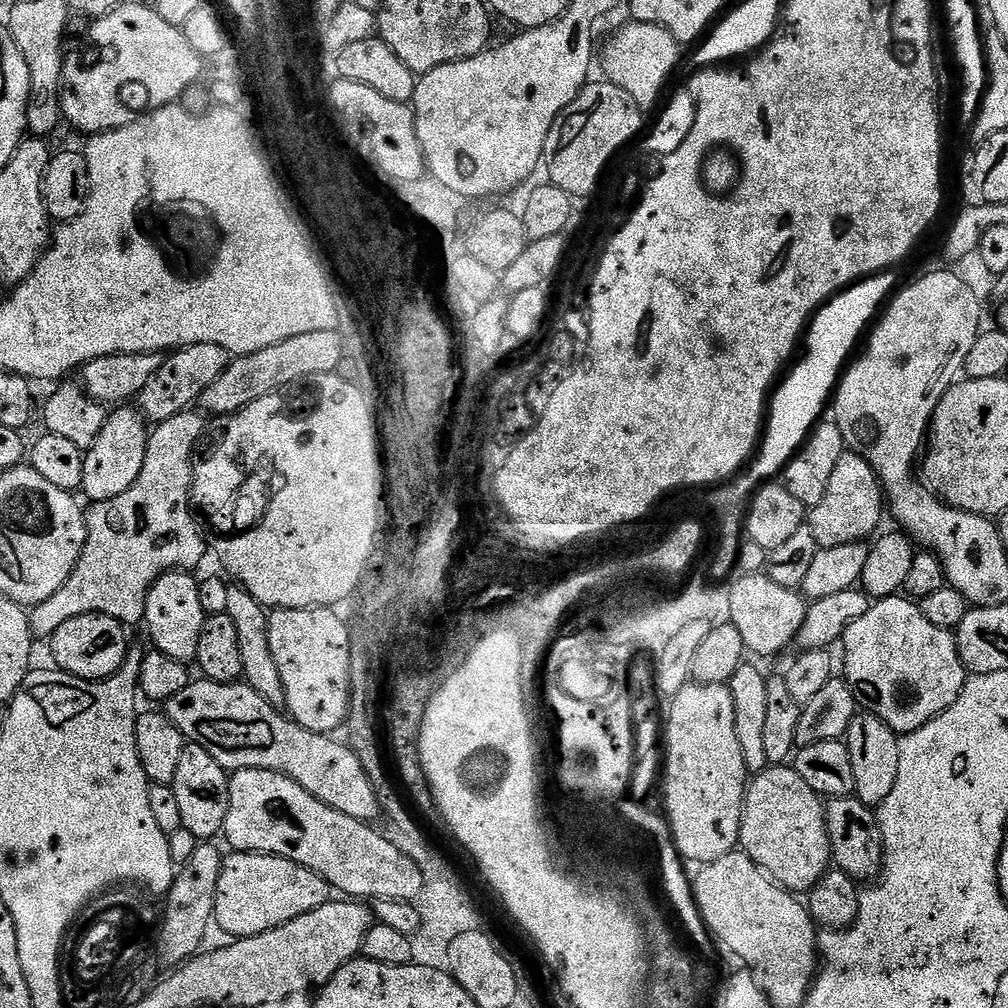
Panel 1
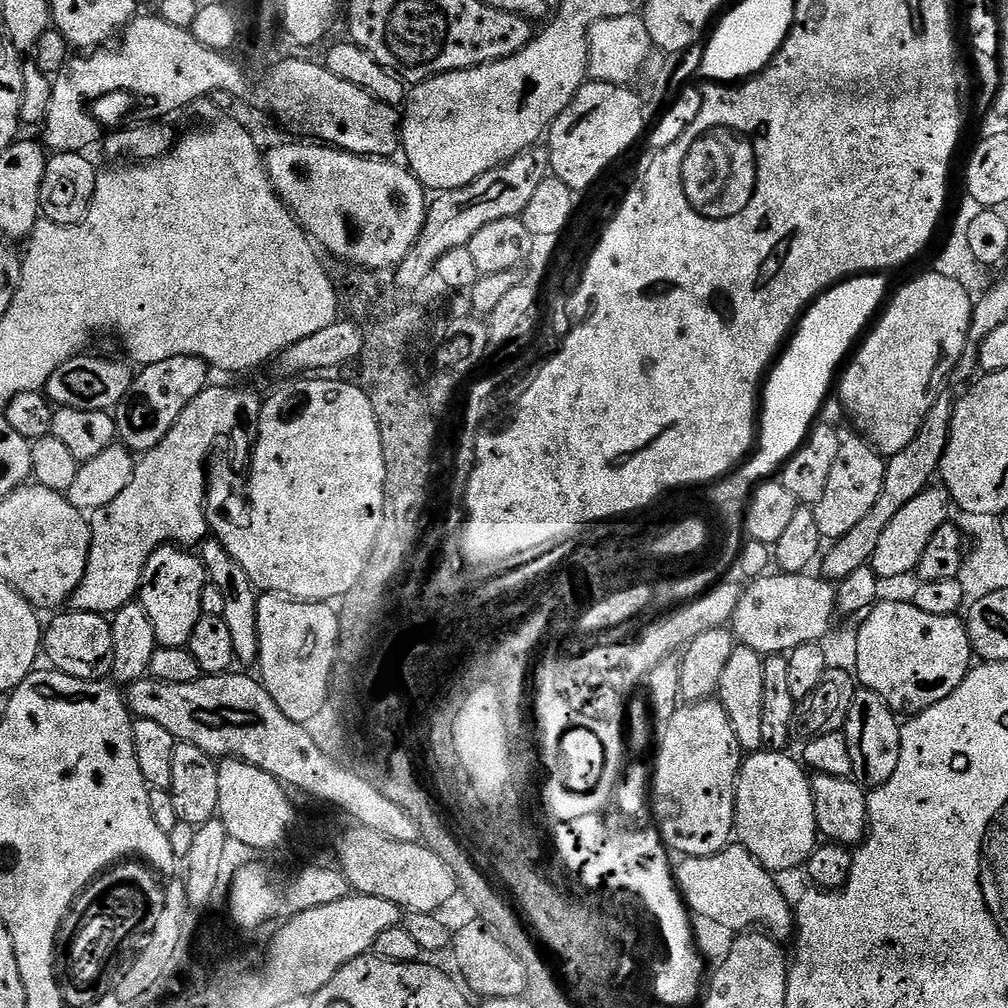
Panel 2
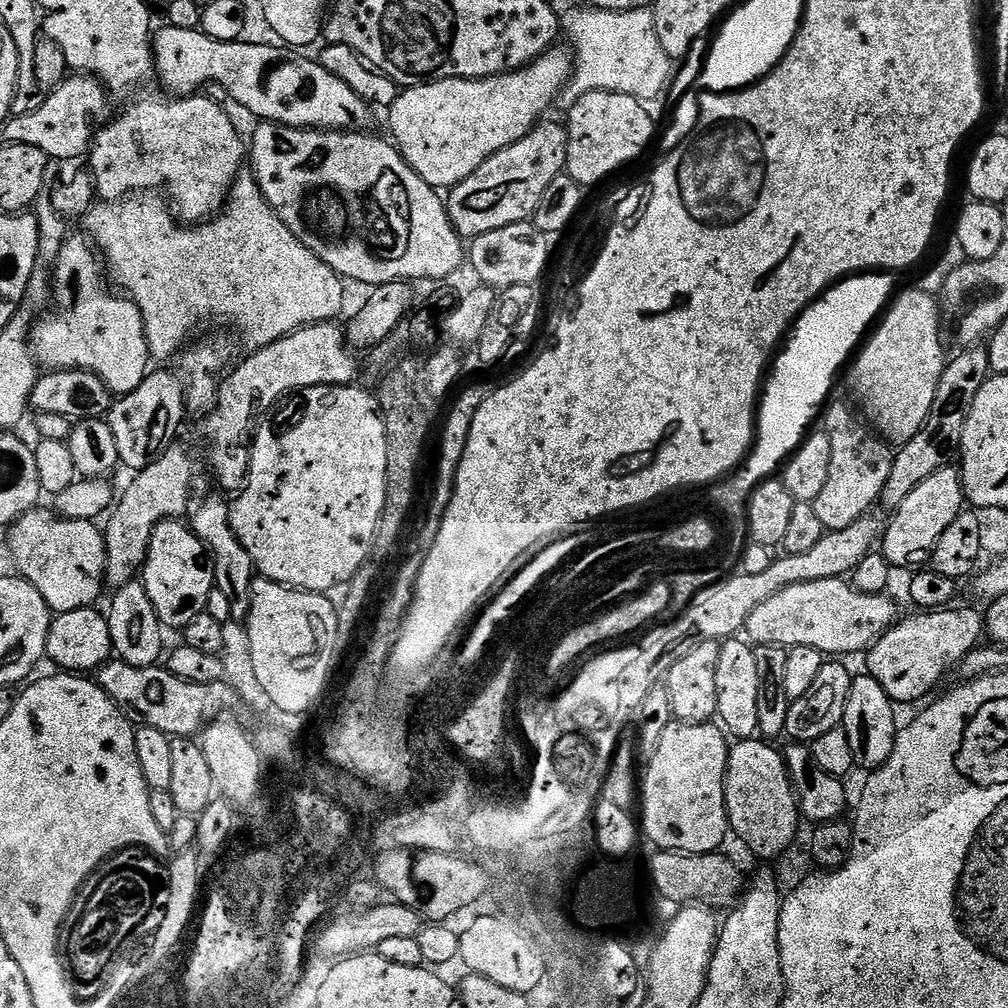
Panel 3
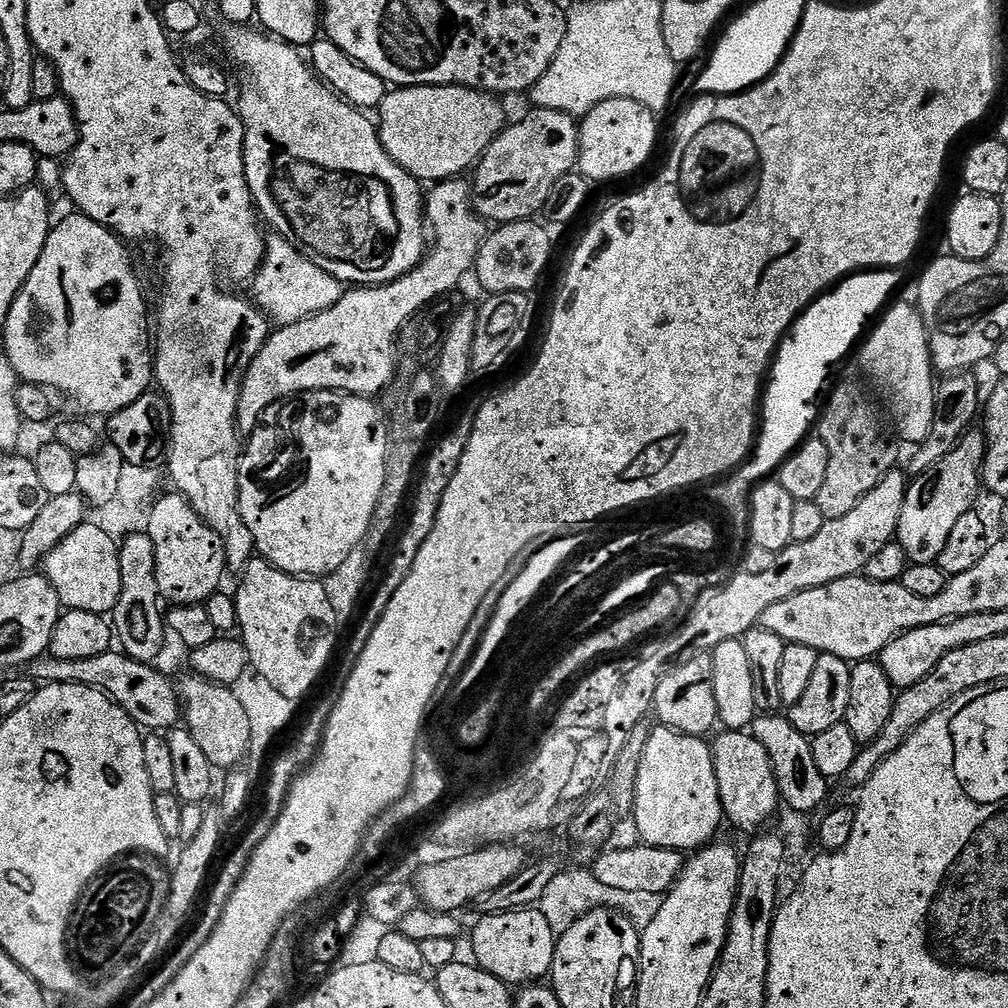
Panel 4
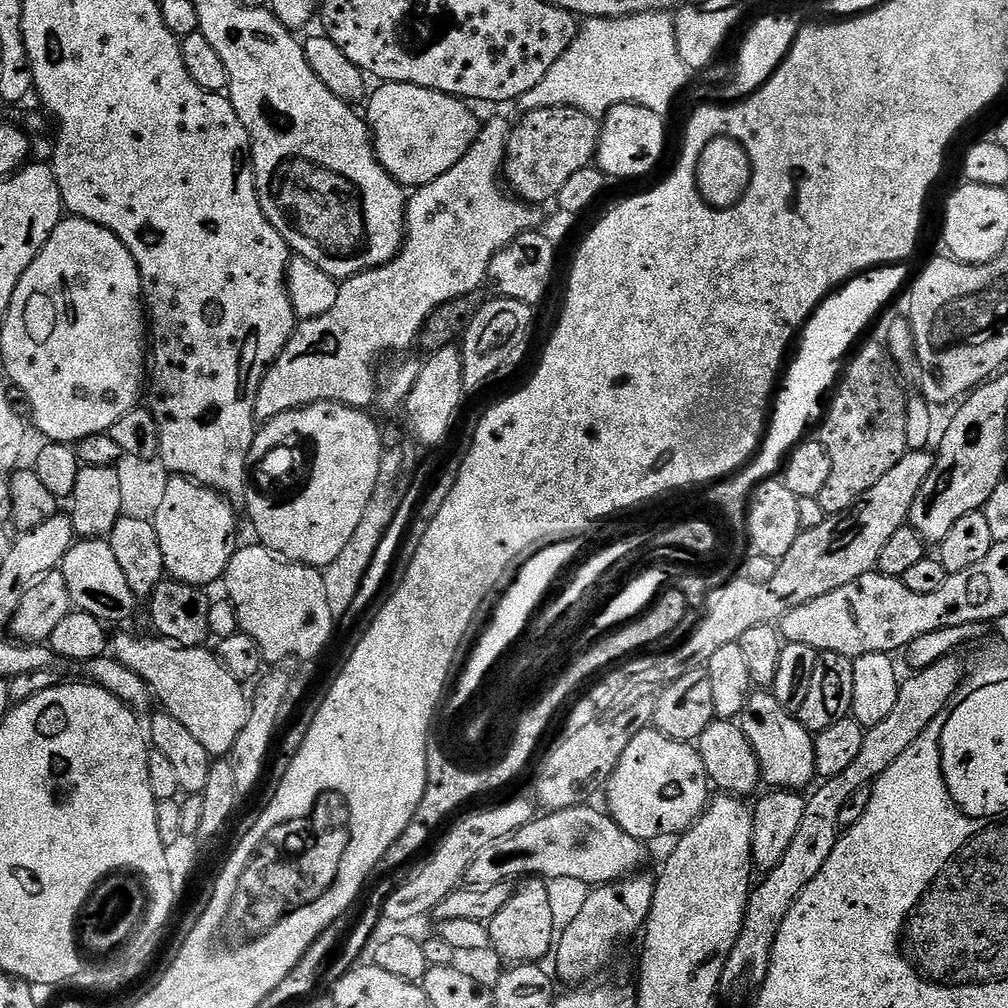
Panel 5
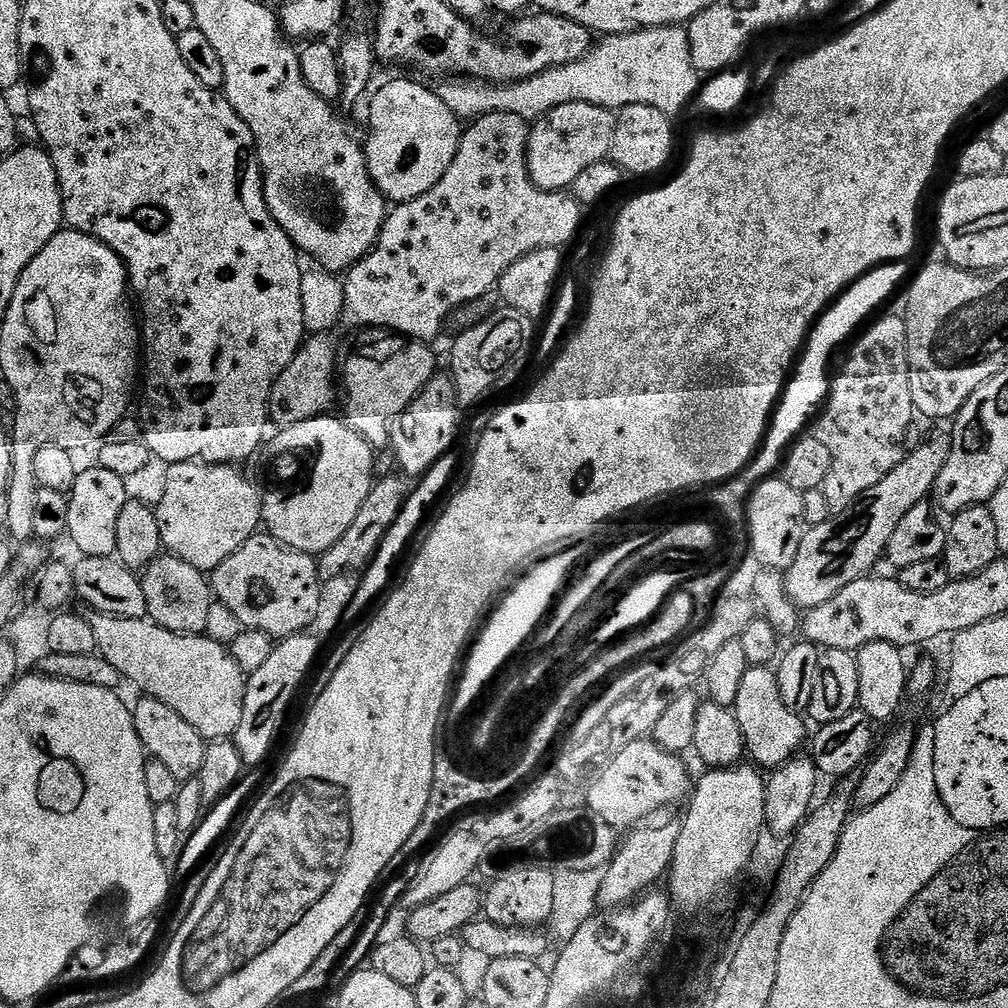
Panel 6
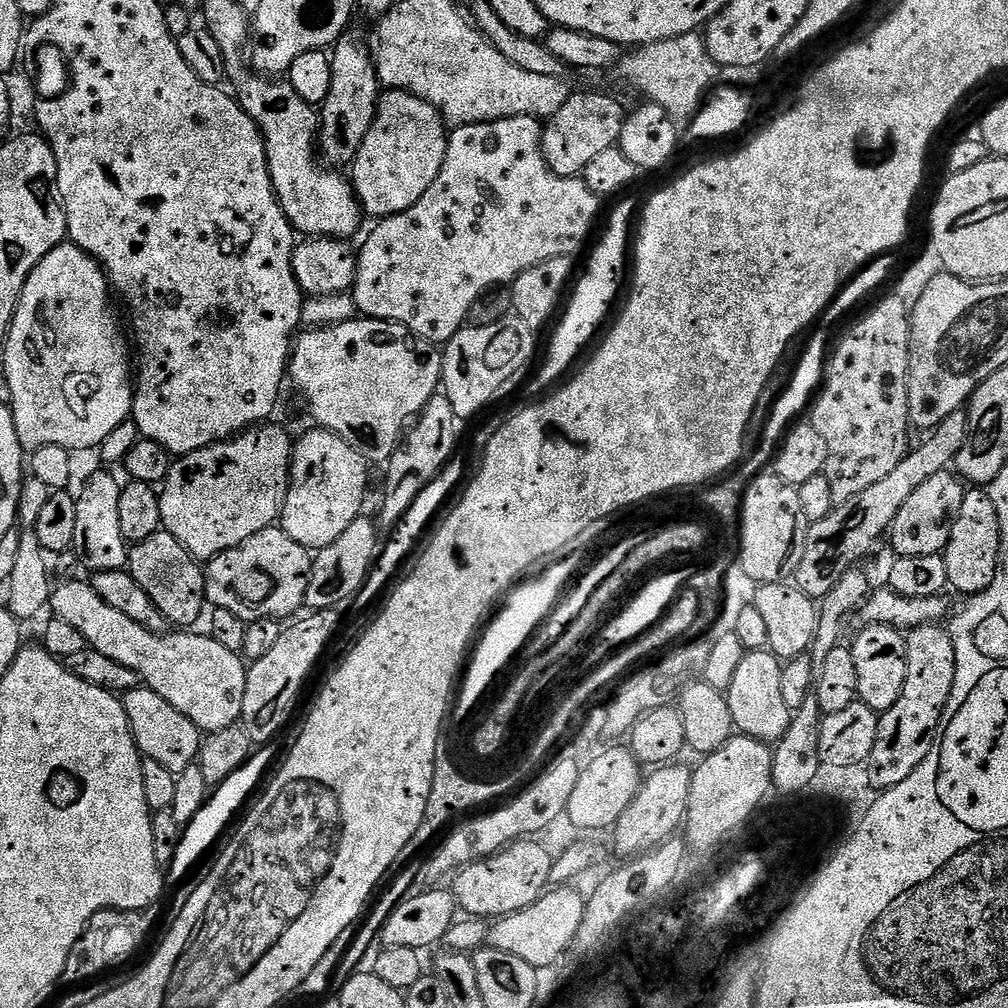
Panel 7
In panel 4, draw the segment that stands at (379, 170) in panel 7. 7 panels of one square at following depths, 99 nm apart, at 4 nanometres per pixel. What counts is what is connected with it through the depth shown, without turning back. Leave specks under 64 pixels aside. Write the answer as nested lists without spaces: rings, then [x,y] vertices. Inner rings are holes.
[[[424,84],[421,88],[397,87],[389,91],[378,109],[380,141],[411,176],[421,182],[450,180],[464,171],[496,141],[504,131],[506,119],[495,95],[455,88],[452,84]]]

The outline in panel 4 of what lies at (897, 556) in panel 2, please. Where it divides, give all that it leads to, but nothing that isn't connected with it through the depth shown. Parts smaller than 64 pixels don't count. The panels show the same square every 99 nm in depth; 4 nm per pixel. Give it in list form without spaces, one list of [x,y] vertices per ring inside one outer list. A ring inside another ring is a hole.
[[[969,430],[942,462],[938,462],[921,476],[909,483],[908,493],[902,506],[902,518],[898,518],[896,540],[914,564],[934,564],[939,561],[950,530],[958,523],[962,514],[973,511],[976,499],[982,491],[984,470],[984,434],[980,430]]]

